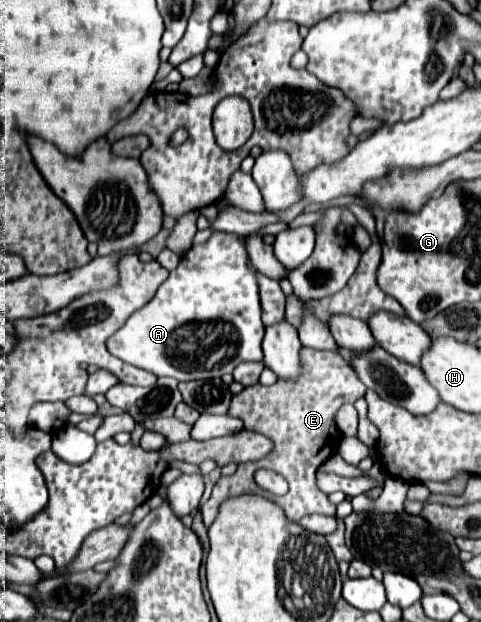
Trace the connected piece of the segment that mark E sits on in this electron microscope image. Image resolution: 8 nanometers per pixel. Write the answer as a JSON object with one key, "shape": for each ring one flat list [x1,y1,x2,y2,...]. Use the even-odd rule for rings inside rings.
{"shape":[[300,349,300,375,296,379,278,379,274,385,252,385,240,391,232,397,228,415,238,417,244,421,246,429,254,429,266,437,272,439,274,449,260,461,240,463,238,471,230,477,220,477,216,483,212,497,208,503,200,507,204,525,210,527,216,519,218,505,226,497,242,495,242,493,254,493,264,495,272,501,276,501,288,515,290,521,300,521,304,515,312,513,336,513,336,507,330,505,328,497,316,489,316,469,334,455,342,441,342,433,336,427,336,413,344,403,356,403,360,397,364,397,366,387,356,377,356,371,342,359,336,351,318,351,318,349],[256,469,274,469,284,475,284,479,290,485,290,491,282,497,276,497,264,489,260,489,254,481]]}

